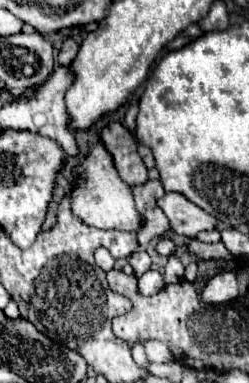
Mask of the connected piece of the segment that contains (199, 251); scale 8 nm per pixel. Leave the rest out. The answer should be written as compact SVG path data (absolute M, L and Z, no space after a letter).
M191 240L189 242L189 252L197 254L199 258L205 258L205 260L233 260L233 254L225 248L223 242L217 242L217 244L203 244L199 240Z

